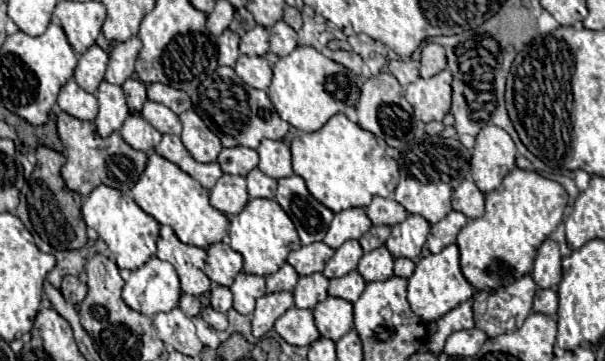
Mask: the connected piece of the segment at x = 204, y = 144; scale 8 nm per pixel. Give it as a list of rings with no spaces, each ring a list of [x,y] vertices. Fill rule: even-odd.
[[[195,110],[179,114],[179,120],[183,124],[181,142],[189,150],[189,154],[197,162],[215,162],[217,154],[223,148],[219,138],[205,126],[205,122],[195,114]]]

